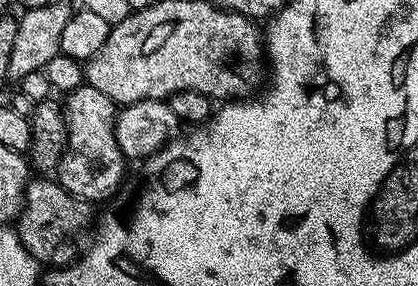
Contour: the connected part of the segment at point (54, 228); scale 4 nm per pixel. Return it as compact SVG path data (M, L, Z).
M50 177L36 178L36 182L35 179L28 181L27 190L23 194L23 208L17 219L19 242L41 264L51 268L69 266L77 257L75 249L79 246L79 237L86 232L87 225L88 230L92 225L92 203L74 198L59 186L58 181Z

